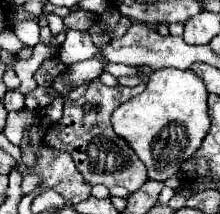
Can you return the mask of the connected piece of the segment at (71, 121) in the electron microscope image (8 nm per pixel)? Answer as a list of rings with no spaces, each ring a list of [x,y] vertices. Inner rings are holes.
[[[92,80],[84,98],[80,100],[66,100],[64,104],[64,116],[58,120],[60,132],[50,130],[44,138],[46,144],[50,146],[68,146],[72,160],[78,168],[78,172],[84,176],[88,184],[104,184],[104,186],[124,186],[130,194],[136,192],[146,180],[146,166],[140,162],[136,152],[120,138],[112,126],[110,126],[110,116],[112,116],[112,104],[114,102],[126,102],[128,98],[138,94],[138,88],[144,88],[144,84],[136,88],[126,88],[126,86],[104,86],[100,80]],[[82,104],[92,104],[92,110],[82,110]]]

